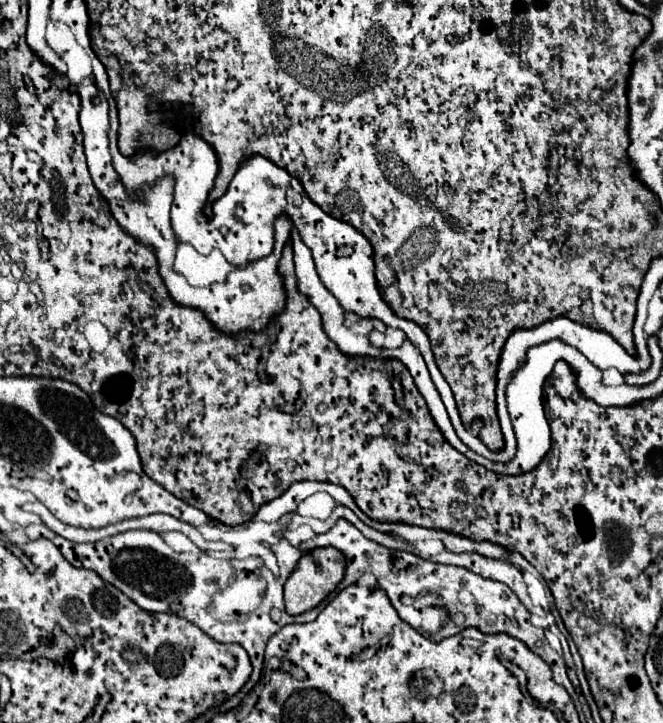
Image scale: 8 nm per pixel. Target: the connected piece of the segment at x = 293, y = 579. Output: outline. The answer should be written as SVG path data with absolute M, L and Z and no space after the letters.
M324 547L324 549L314 549L312 553L304 553L302 559L298 561L294 573L290 575L290 579L284 585L286 613L300 615L304 611L314 609L320 601L324 601L338 587L344 573L346 573L346 559L334 547Z

